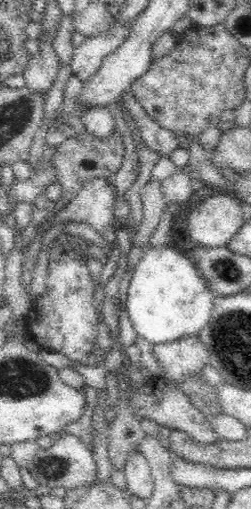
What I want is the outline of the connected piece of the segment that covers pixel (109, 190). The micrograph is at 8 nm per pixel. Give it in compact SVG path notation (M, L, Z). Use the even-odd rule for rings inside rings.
M94 177L86 181L68 208L57 215L57 221L70 219L72 222L86 223L104 236L110 248L114 247L117 226L112 217L116 191L113 179Z

